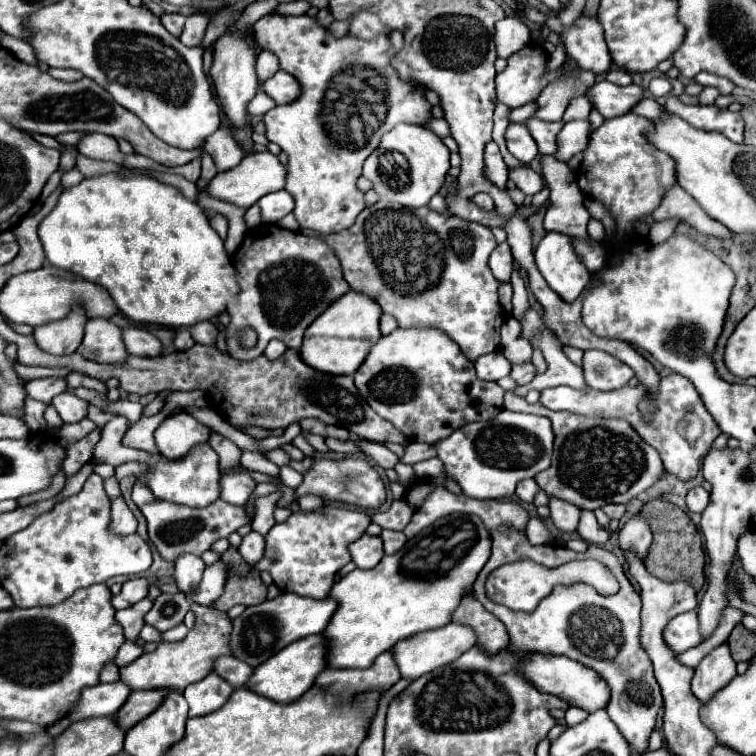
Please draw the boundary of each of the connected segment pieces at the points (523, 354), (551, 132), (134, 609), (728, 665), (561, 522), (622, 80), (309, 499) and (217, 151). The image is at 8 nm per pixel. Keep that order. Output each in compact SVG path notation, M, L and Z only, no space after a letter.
M507 317L501 329L501 351L509 361L527 361L531 359L533 347L523 337L521 323L515 317Z
M535 119L527 121L527 127L529 127L533 139L537 141L541 155L557 153L557 133L561 131L563 125L565 125L565 121L557 121L557 123L545 123L545 121L535 121Z
M145 597L145 599L141 599L139 603L117 611L115 619L121 623L123 635L125 635L127 641L137 641L137 639L139 639L139 633L141 633L141 629L143 629L143 625L145 625L143 617L145 617L145 613L147 613L149 609L151 609L151 599Z
M727 643L719 645L713 649L695 669L693 681L691 681L691 691L695 697L701 701L709 701L719 689L723 689L733 677L737 675L735 671L735 661L729 655Z
M551 497L549 499L549 509L551 509L551 521L559 531L571 533L571 531L577 529L579 519L581 519L581 509L579 507Z
M622 69L610 70L606 74L606 80L619 86L627 86L632 83L631 74Z
M304 495L298 500L300 509L304 511L313 511L321 508L324 505L323 499L315 495Z
M221 125L211 137L207 137L205 151L213 157L217 171L227 171L239 165L241 159L245 157L245 151L237 143L231 125Z

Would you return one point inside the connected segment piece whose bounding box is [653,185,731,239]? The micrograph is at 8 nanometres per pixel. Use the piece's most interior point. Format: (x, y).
(678, 204)

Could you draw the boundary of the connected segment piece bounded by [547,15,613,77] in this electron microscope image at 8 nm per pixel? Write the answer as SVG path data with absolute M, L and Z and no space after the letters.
M553 17L547 21L549 29L555 33L563 33L567 53L577 61L581 69L587 69L591 73L605 75L611 67L611 55L603 39L603 29L597 19L579 17L569 29L563 29L559 19Z

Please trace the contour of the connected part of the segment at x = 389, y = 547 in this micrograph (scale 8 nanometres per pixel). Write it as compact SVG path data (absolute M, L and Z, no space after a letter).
M383 531L381 539L385 543L385 555L397 553L405 545L405 541L407 541L407 537L401 531Z

